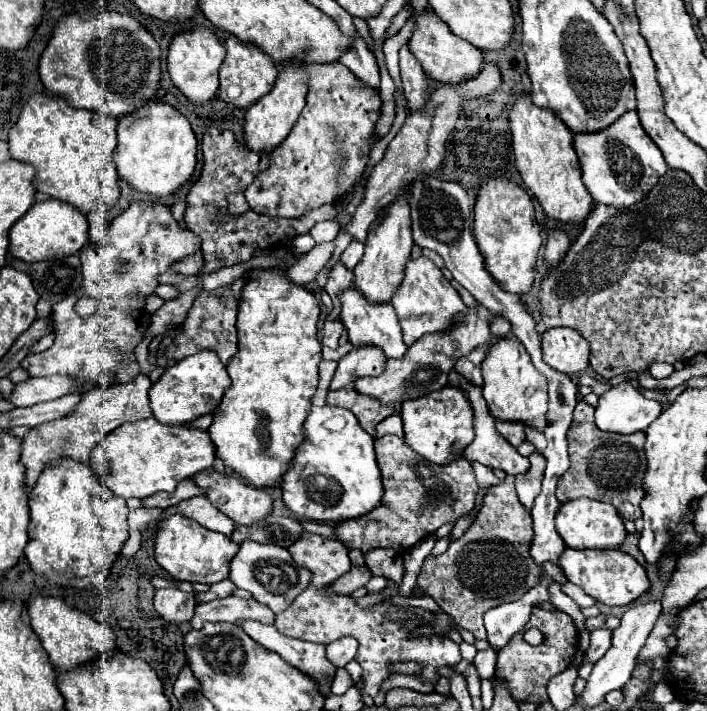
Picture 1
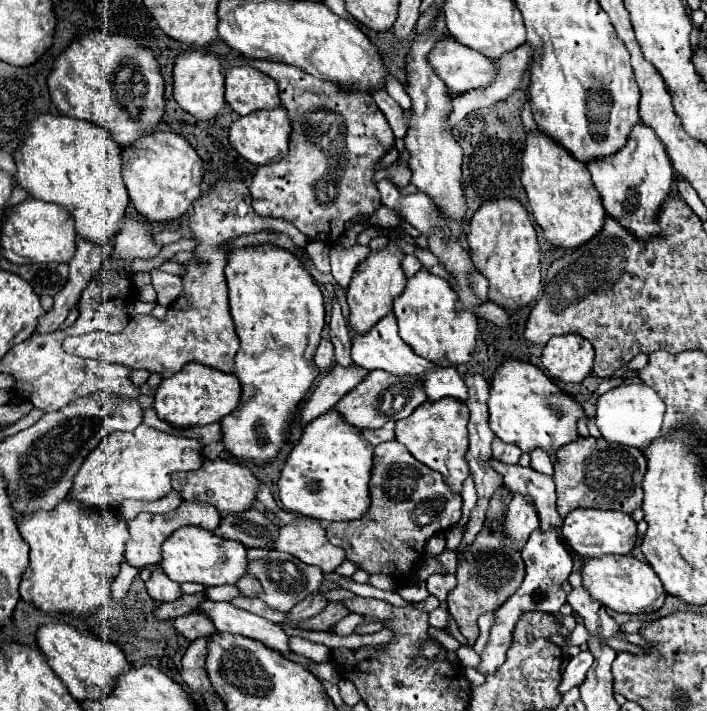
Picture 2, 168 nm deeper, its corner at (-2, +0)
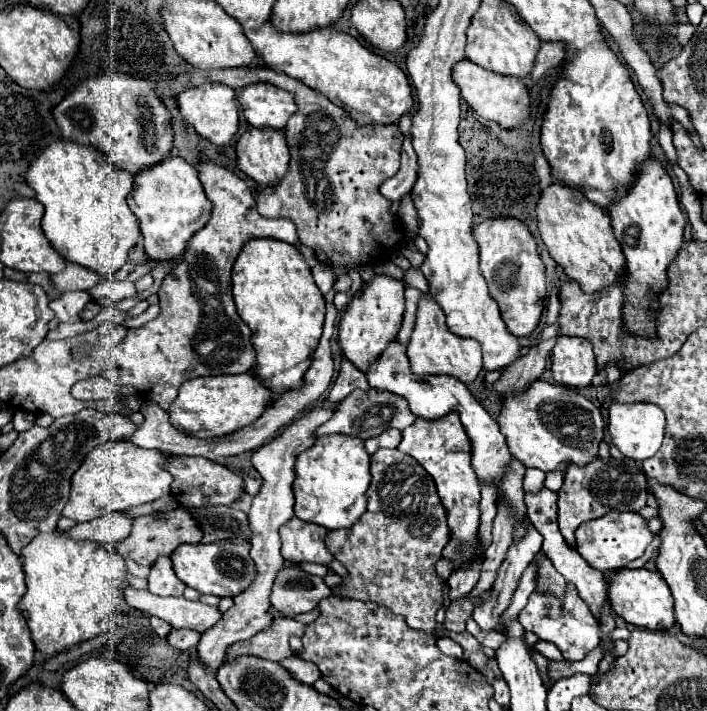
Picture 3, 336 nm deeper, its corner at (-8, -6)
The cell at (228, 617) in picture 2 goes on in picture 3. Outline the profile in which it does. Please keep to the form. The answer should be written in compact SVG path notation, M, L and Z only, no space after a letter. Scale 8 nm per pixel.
M131 585L123 589L123 599L129 607L155 615L167 621L173 629L193 629L203 633L221 619L221 611L217 607L187 601L185 597L159 597L147 589L135 589Z

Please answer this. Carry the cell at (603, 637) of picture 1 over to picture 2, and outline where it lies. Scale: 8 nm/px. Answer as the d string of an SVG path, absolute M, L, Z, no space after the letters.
M581 651L579 655L571 657L571 661L567 663L567 667L563 671L563 679L561 679L559 691L567 693L571 687L575 687L581 681L585 681L585 675L587 675L591 665L593 665L593 653L591 651Z

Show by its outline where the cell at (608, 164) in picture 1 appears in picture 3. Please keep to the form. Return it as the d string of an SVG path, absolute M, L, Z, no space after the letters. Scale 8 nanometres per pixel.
M647 159L643 163L641 173L635 181L635 187L621 199L611 205L611 225L617 241L621 243L623 255L627 257L627 273L625 273L625 289L623 289L623 325L625 333L635 333L639 337L655 337L657 311L659 311L659 293L667 287L667 267L673 257L677 257L683 245L685 231L685 215L679 209L677 191L673 187L671 177L665 167Z

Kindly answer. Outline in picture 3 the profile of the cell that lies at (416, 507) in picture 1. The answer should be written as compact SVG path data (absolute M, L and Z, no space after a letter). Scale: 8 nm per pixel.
M377 449L371 455L371 485L367 489L367 511L349 529L329 531L325 545L329 553L347 569L347 577L341 579L341 587L331 589L337 597L351 597L359 601L373 601L389 607L393 613L407 617L407 625L415 631L435 633L435 613L443 607L445 579L435 571L435 563L441 559L441 549L447 545L449 527L447 513L437 495L431 475L409 455L399 449Z

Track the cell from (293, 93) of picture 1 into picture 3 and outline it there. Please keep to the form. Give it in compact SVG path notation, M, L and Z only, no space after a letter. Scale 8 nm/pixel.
M249 129L237 141L237 165L257 185L279 183L289 169L289 149L283 131Z

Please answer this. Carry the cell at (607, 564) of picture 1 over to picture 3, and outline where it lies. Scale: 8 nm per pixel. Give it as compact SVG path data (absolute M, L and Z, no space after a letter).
M617 569L617 571L607 571L605 573L609 579L609 601L611 609L623 617L627 623L651 631L663 631L669 629L675 623L675 613L673 613L673 597L671 591L665 583L665 579L657 571L647 571L647 569Z

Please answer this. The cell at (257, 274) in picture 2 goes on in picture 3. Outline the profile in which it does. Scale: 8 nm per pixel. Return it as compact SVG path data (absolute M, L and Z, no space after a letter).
M273 237L249 239L233 263L231 287L237 311L253 331L257 377L273 389L275 397L303 385L303 375L323 333L325 299L299 249Z

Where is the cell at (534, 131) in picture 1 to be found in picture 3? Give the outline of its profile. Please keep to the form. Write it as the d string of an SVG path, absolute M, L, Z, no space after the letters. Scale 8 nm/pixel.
M551 183L539 197L537 221L549 255L563 267L565 275L583 289L583 293L597 293L615 283L623 273L625 255L613 235L609 215L605 215L601 207L587 201L579 191L561 183Z

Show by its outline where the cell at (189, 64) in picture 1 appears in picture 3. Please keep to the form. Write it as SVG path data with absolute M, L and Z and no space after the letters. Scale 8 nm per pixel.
M203 83L197 89L187 89L179 97L179 111L183 119L195 127L197 135L205 137L215 145L227 145L239 129L239 109L235 101L235 91L221 83Z

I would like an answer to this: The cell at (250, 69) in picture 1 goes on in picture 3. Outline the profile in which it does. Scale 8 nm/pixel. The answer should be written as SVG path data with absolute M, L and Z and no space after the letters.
M253 83L241 89L239 103L243 107L245 119L257 129L277 129L283 131L289 117L295 113L297 105L289 91L277 89L271 83Z

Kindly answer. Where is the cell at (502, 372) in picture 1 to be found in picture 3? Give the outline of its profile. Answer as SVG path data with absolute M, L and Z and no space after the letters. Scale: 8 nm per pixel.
M535 381L529 385L529 391L507 399L497 421L511 455L525 467L537 467L545 473L565 471L567 465L587 465L597 457L605 431L603 415L597 405L575 389L545 381Z

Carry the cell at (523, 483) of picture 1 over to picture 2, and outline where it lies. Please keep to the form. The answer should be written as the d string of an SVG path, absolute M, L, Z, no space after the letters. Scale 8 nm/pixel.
M513 495L507 507L507 519L505 519L507 545L517 551L523 549L527 537L537 527L539 527L539 519L537 519L537 509L533 507L533 501L521 499L521 495Z

